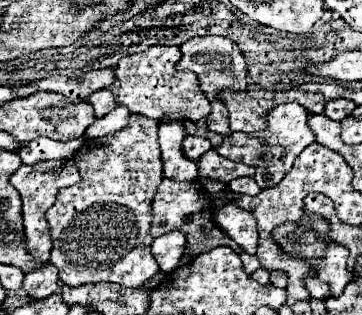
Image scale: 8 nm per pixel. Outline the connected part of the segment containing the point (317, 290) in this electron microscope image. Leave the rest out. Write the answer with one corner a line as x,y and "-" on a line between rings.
310,277
306,283
308,283
308,291
312,297
316,297
316,299
328,297
328,285
324,285
322,281
316,281
316,277

